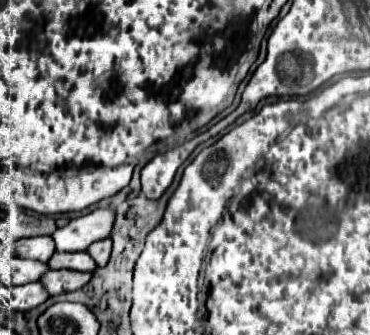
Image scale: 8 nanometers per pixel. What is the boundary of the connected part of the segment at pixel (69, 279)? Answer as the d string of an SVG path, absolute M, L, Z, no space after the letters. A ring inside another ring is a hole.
M49 269L41 283L47 287L47 291L51 295L61 295L61 293L67 293L67 291L77 291L81 287L85 287L89 281L91 281L93 273L81 273L81 271L53 271Z

